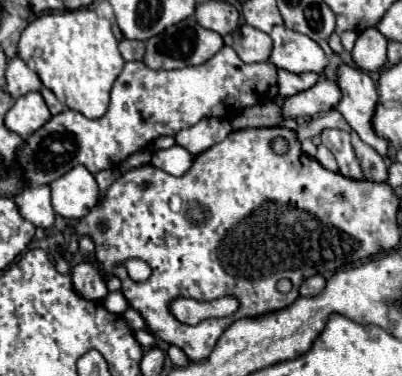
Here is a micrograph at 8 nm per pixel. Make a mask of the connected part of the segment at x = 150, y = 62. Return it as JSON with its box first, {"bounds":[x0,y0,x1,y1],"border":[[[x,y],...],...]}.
{"bounds":[143,17,223,69],"border":[[[195,17],[181,21],[179,25],[167,27],[161,35],[145,41],[145,59],[143,63],[151,69],[183,69],[189,65],[201,65],[209,61],[223,47],[223,37],[215,31],[201,27]]]}

